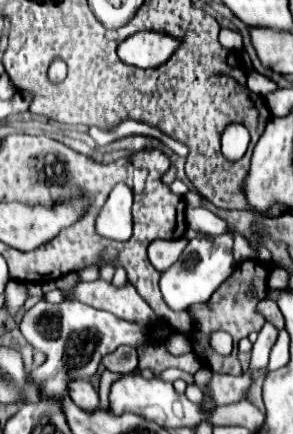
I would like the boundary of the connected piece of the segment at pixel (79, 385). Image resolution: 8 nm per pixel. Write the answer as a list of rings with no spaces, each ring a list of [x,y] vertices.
[[[84,379],[70,381],[68,383],[68,395],[82,409],[88,409],[88,411],[98,409],[98,391],[90,385],[90,381],[84,381]]]

